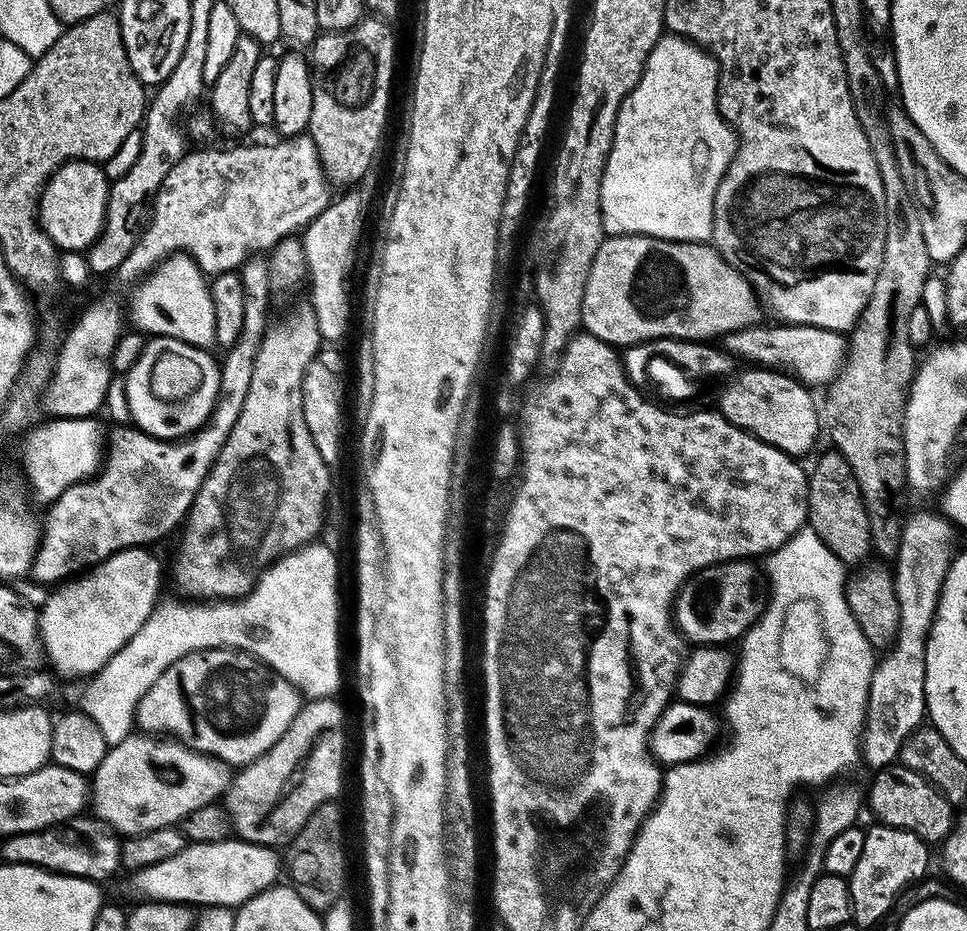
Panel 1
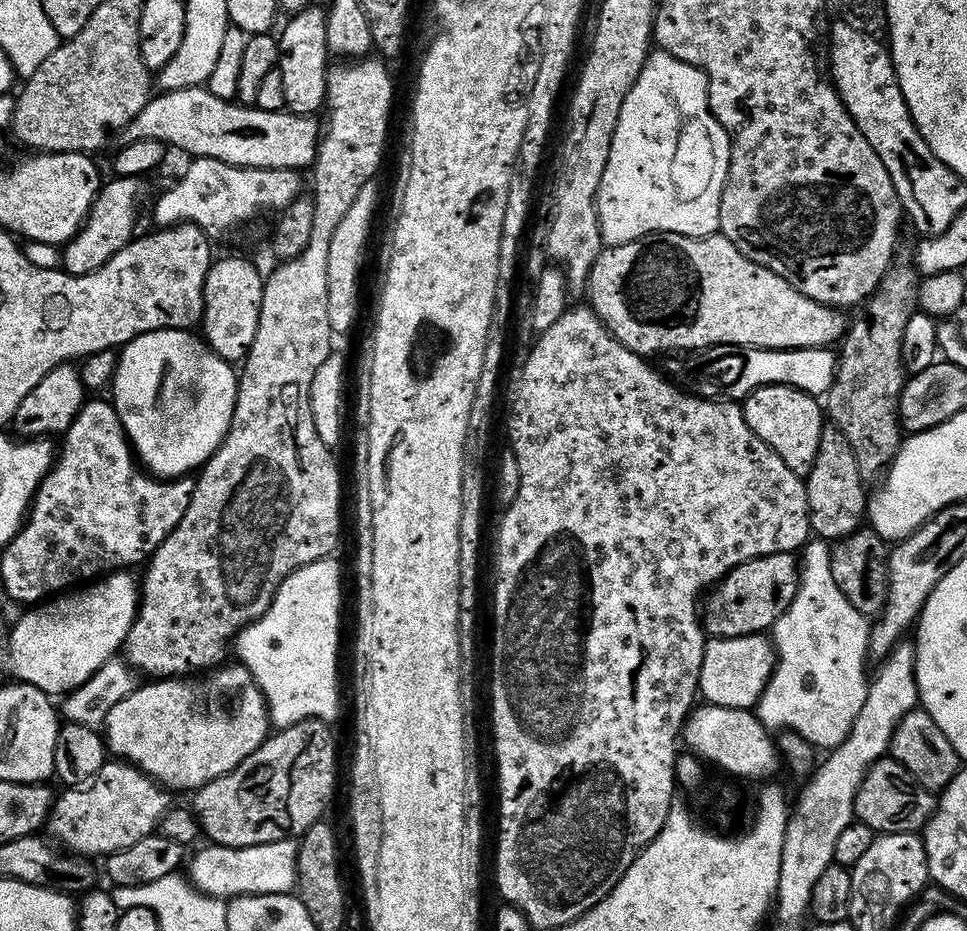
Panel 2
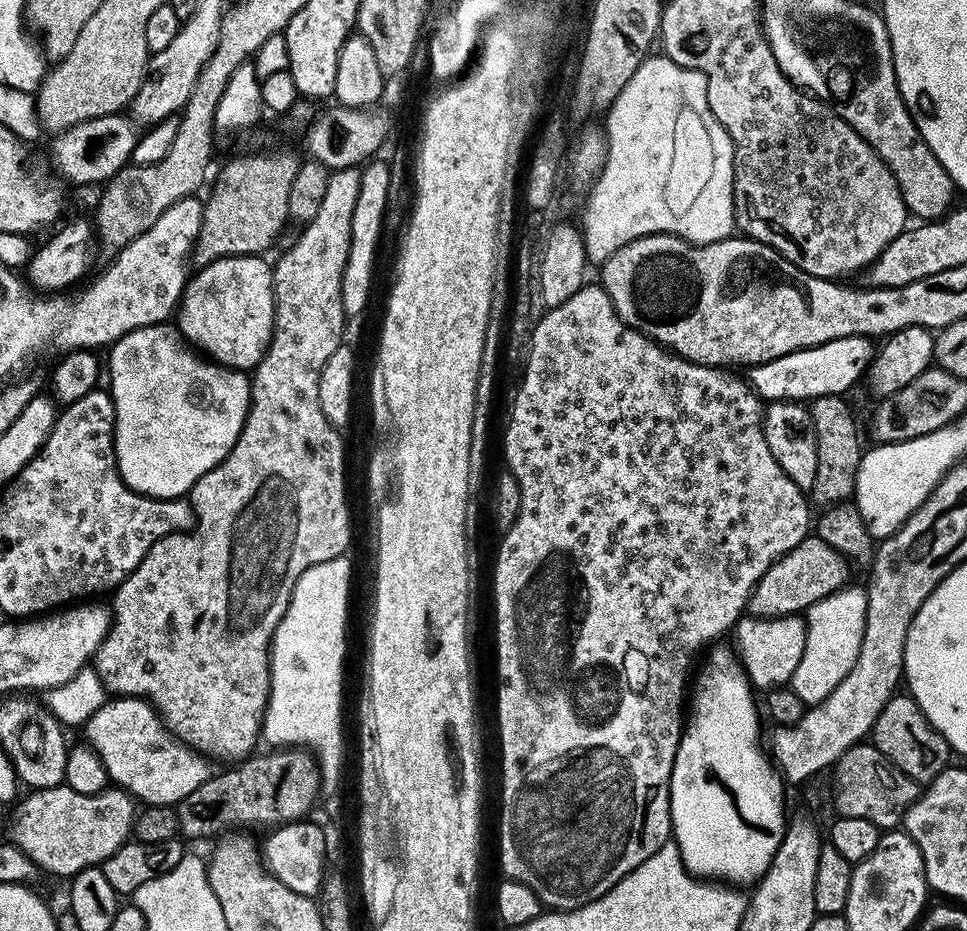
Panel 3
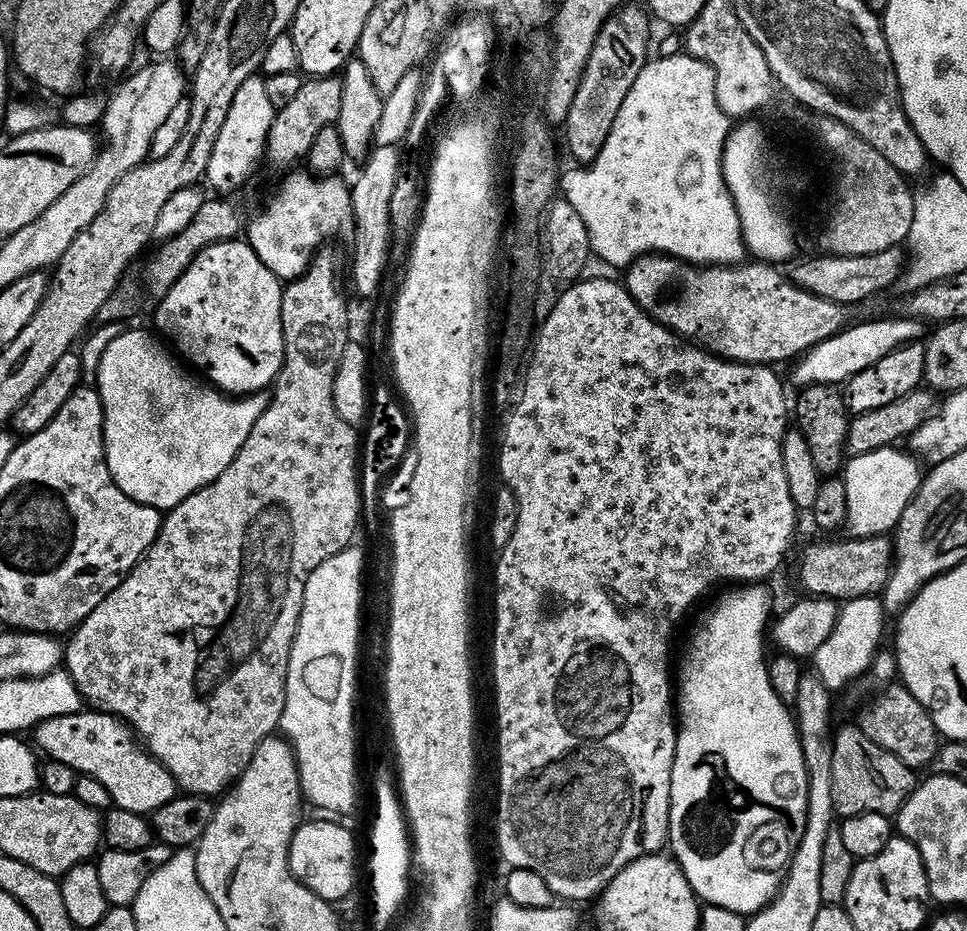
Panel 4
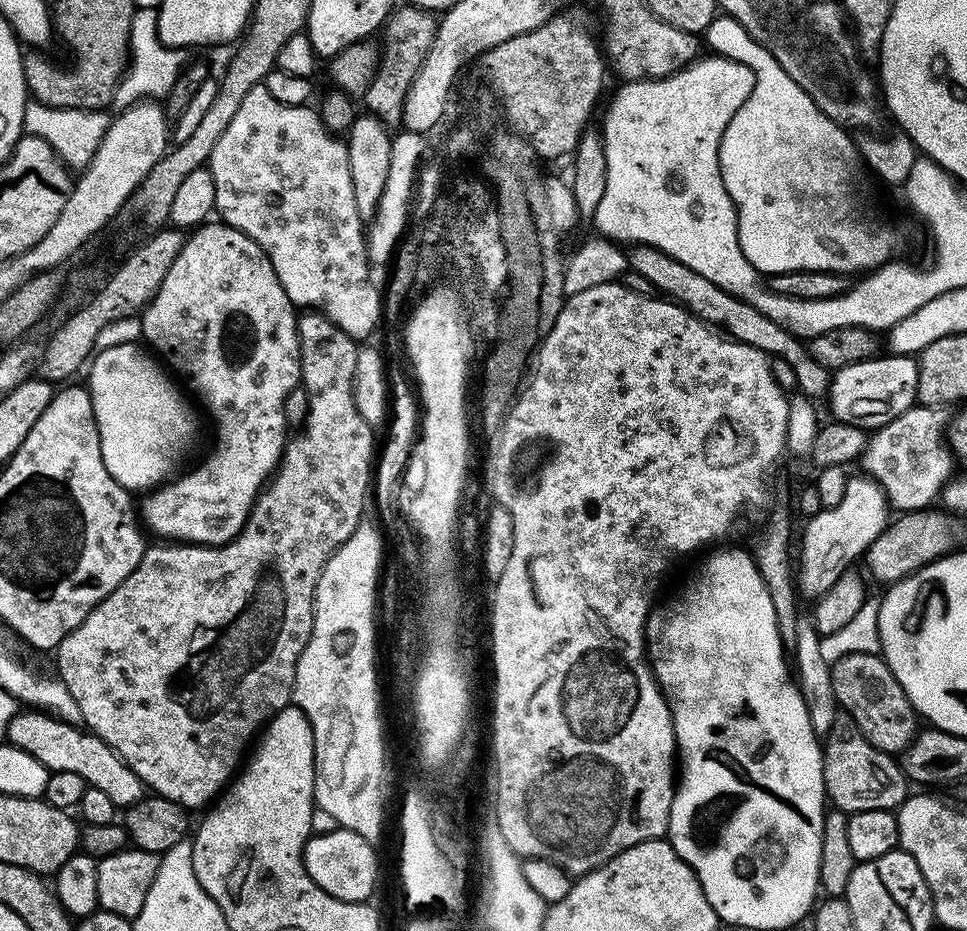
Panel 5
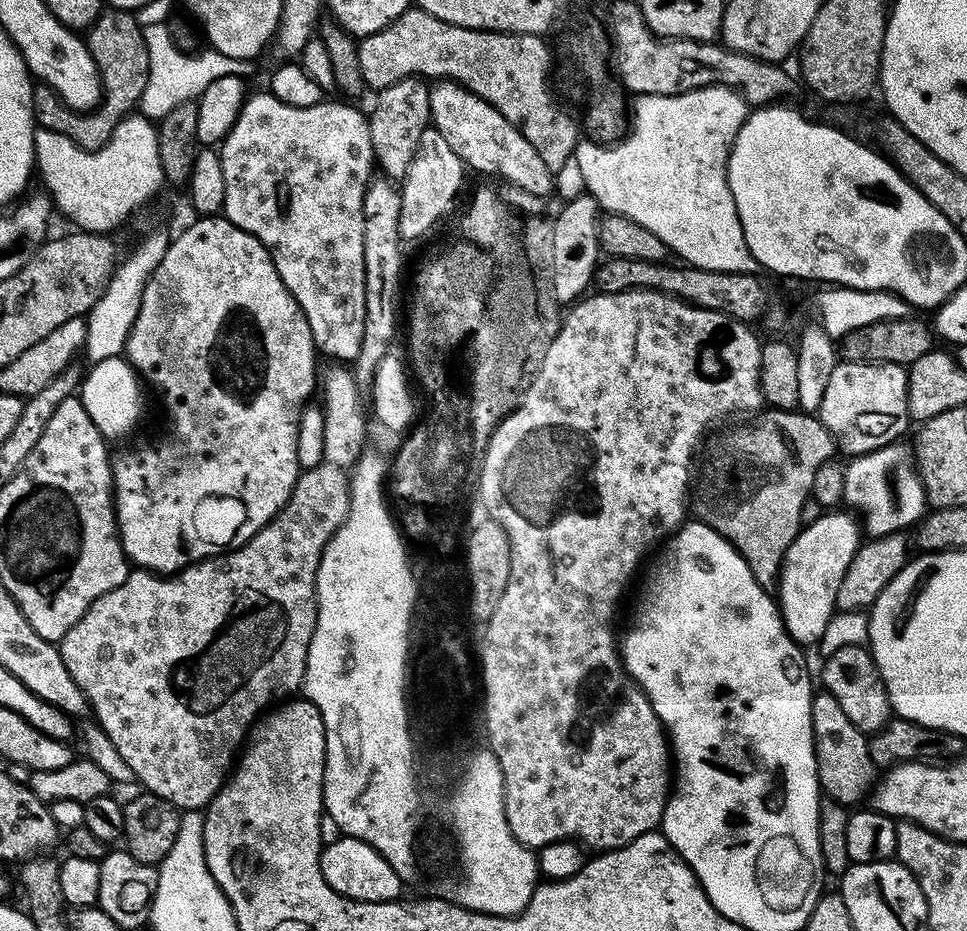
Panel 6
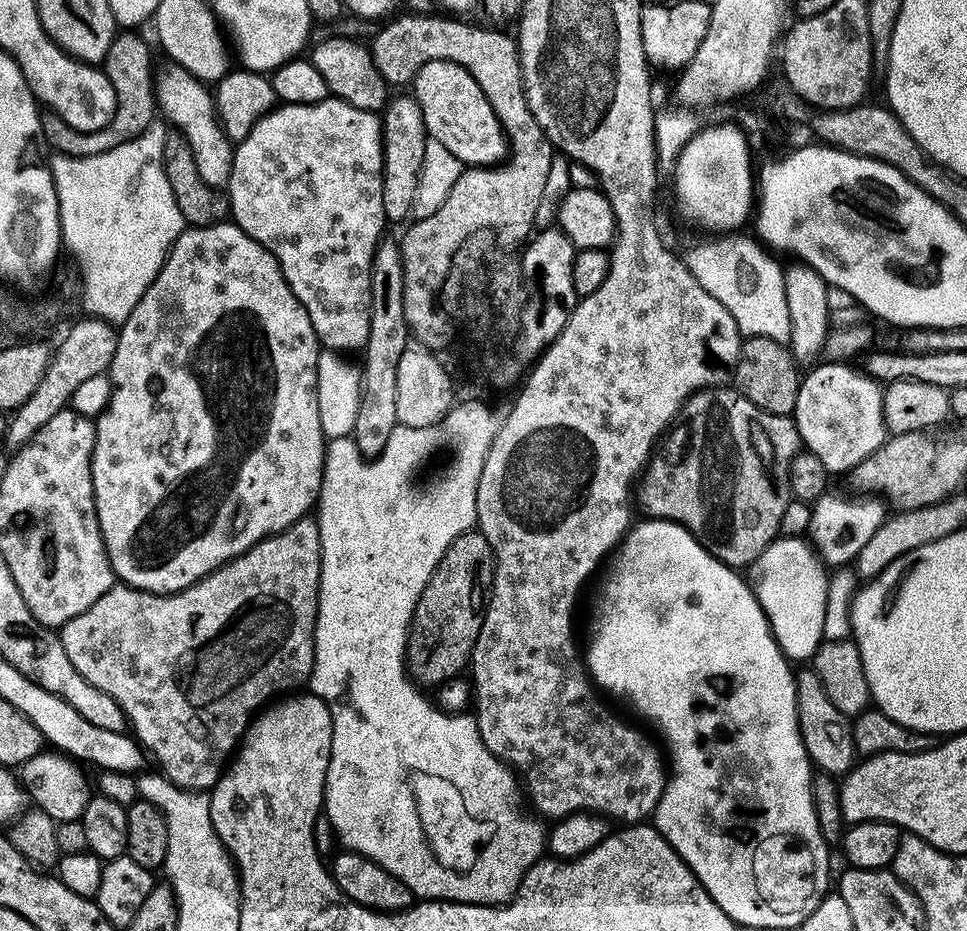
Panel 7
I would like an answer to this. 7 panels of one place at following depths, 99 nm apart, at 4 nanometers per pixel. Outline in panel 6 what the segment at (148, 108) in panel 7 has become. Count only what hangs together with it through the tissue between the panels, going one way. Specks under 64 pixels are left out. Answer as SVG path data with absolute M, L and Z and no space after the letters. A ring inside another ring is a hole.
M108 10L105 16L104 13L97 15L94 27L88 34L86 43L92 51L92 57L96 59L96 67L100 70L102 81L100 103L91 114L78 115L56 95L54 89L46 84L37 83L33 90L33 118L39 127L64 134L78 145L96 146L110 136L119 119L127 117L133 111L145 84L148 54L147 46L144 44L144 33L138 27L137 17L131 11Z

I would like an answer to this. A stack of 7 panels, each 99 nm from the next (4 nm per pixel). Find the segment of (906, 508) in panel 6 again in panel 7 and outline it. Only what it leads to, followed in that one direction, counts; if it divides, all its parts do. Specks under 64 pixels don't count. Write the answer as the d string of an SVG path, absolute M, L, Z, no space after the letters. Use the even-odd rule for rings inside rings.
M829 490L819 496L811 505L812 517L809 520L807 535L810 543L820 555L829 569L839 570L851 565L857 554L870 542L870 538L878 531L886 519L886 504L876 494L855 494L856 496L835 496Z

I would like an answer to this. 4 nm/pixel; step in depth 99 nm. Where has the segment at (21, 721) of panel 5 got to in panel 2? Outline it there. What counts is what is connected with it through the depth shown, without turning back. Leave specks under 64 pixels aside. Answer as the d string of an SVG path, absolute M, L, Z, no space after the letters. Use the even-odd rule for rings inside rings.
M233 662L229 668L221 667L213 671L212 676L212 716L200 712L196 705L196 696L184 685L180 678L156 678L151 682L141 683L133 688L122 702L117 702L108 711L106 721L106 748L113 757L119 758L126 764L133 764L139 772L145 772L157 784L169 789L188 788L195 790L234 770L242 758L254 754L258 746L270 735L268 719L268 703L259 686L254 682L250 670L239 662Z

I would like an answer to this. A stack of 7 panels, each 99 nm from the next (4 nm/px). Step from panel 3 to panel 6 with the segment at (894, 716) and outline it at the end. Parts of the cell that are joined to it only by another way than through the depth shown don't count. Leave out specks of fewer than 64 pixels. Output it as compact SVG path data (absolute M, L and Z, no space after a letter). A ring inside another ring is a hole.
M863 644L842 646L823 657L824 669L820 672L823 691L834 694L838 706L846 713L846 718L858 726L858 730L871 734L884 727L893 715L892 704L888 700L888 691L882 682L882 674L874 662L871 651Z

